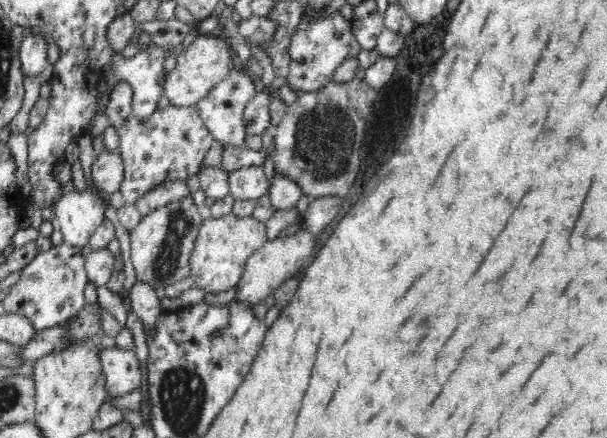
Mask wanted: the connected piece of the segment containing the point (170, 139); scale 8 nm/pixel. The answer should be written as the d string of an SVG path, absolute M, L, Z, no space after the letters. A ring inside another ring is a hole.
M112 88L110 100L105 104L105 114L109 124L119 134L118 152L124 167L120 192L125 202L134 205L136 200L166 181L182 181L197 174L206 152L215 144L212 133L206 129L202 117L198 116L196 106L174 106L169 104L156 110L145 122L140 122L130 113L128 88Z

